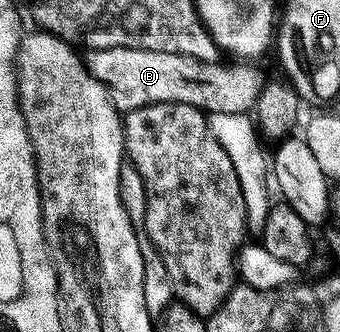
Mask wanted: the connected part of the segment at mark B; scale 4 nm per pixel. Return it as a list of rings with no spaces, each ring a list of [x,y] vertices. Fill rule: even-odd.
[[[109,47],[108,49],[87,49],[85,53],[85,64],[87,70],[93,75],[93,79],[97,79],[101,84],[107,88],[107,94],[109,99],[113,103],[113,107],[118,109],[120,114],[126,115],[137,111],[141,107],[146,105],[156,105],[157,103],[185,103],[186,105],[192,105],[198,109],[203,110],[204,113],[210,115],[213,113],[245,113],[250,114],[252,110],[258,106],[259,92],[263,89],[265,84],[265,77],[262,77],[257,70],[254,69],[254,64],[249,65],[245,69],[229,69],[224,63],[218,63],[213,61],[202,61],[201,59],[193,59],[189,55],[181,55],[180,53],[170,53],[169,51],[145,51],[144,49],[138,49],[137,47]]]

